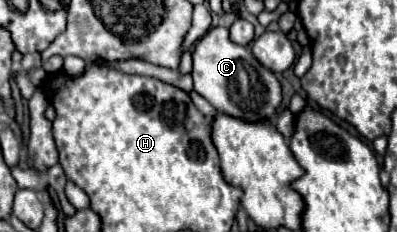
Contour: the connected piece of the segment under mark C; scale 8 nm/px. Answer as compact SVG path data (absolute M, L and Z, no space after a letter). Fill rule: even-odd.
M210 28L196 44L196 50L192 54L194 58L194 68L192 68L192 78L194 78L194 90L206 98L218 112L222 114L228 114L232 118L238 118L238 120L246 120L250 124L256 124L256 122L272 122L280 104L282 104L282 86L278 82L278 78L266 70L254 56L252 52L246 48L246 46L240 46L240 44L234 44L230 40L230 32L228 28Z

